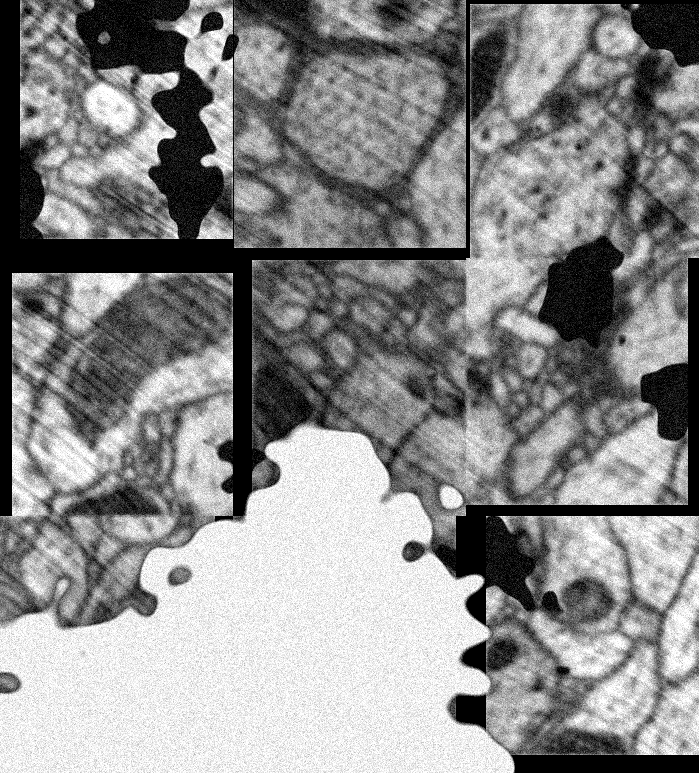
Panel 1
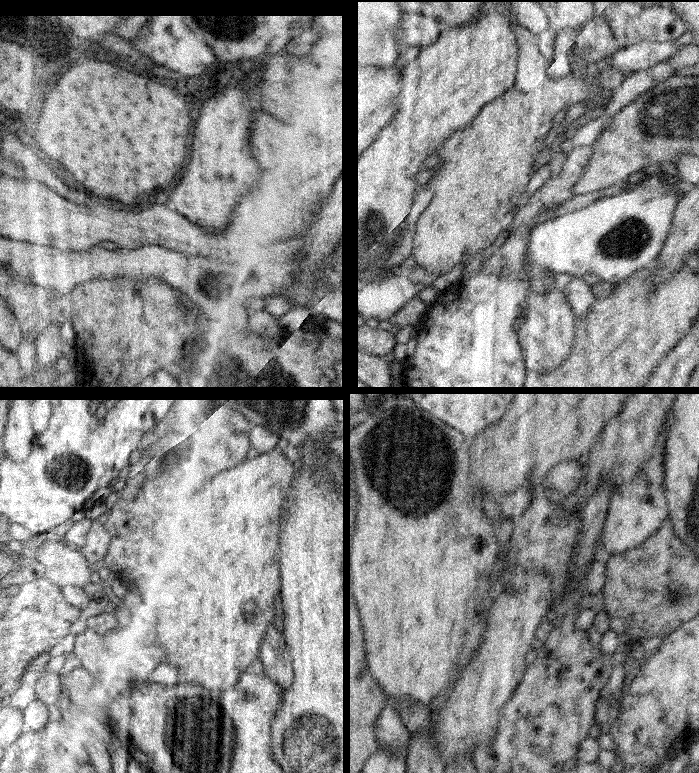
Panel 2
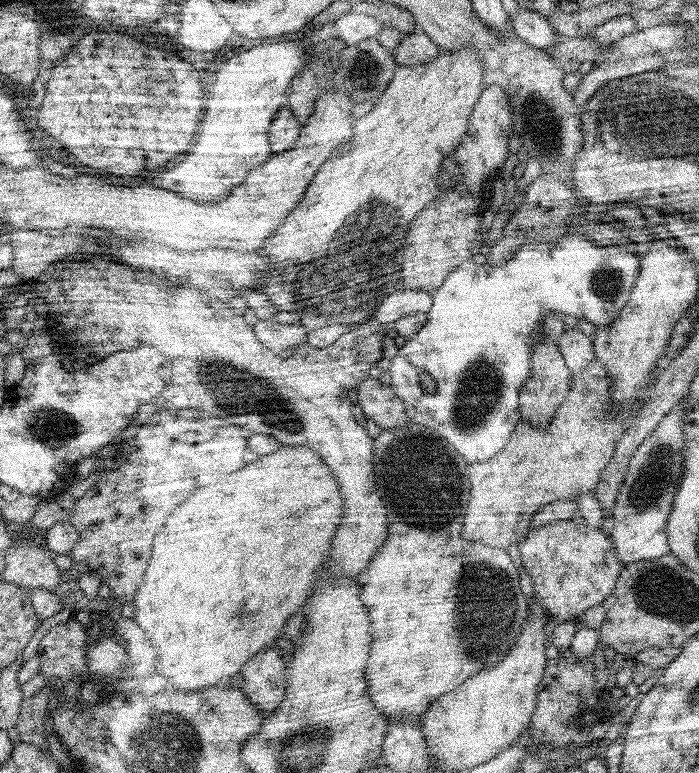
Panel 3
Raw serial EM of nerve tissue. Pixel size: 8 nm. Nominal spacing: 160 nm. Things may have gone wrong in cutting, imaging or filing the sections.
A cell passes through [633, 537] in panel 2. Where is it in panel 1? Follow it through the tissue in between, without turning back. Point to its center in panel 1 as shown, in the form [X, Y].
[615, 37]

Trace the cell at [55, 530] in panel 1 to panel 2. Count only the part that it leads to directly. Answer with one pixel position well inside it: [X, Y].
[548, 332]

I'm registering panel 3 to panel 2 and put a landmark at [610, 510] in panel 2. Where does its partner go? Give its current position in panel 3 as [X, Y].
[614, 538]

